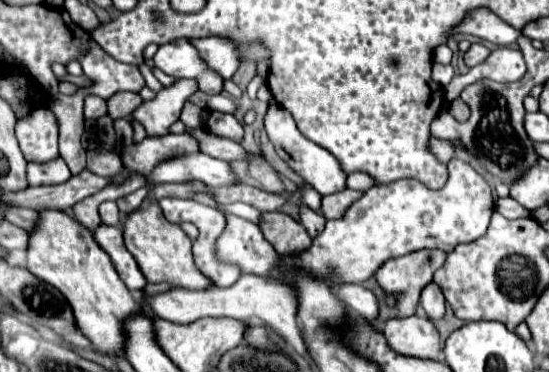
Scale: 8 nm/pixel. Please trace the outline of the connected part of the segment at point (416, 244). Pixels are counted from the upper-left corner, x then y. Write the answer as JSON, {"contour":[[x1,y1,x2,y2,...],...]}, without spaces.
{"contour":[[453,158,447,170,449,180,441,190,425,190,419,180,397,180,365,190,363,196,345,210,343,218,327,220,311,248,295,256,293,264,319,276,335,276,341,282,357,284,371,278,375,270,391,258,423,248,451,252,457,244,483,236,495,210,489,184,461,158]]}

